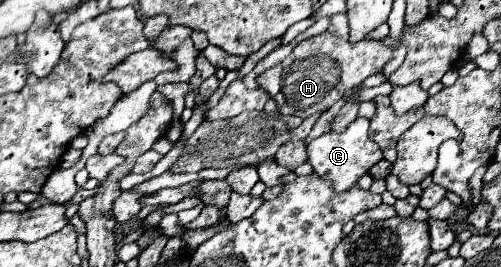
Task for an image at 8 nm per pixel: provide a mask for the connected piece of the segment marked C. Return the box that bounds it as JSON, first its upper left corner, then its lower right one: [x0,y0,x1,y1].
[307,118,383,190]

